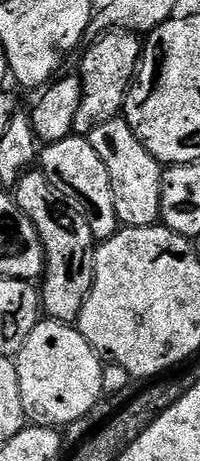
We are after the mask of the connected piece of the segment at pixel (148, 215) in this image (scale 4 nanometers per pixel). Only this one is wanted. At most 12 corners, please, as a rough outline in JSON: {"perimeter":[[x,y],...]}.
{"perimeter":[[123,116],[87,130],[117,222],[157,224],[164,169]]}

